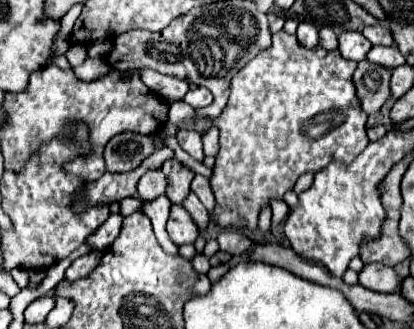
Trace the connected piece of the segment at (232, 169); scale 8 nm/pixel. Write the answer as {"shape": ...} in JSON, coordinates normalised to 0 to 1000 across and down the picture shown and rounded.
{"shape":[[[669,97],[659,103],[659,128],[655,128],[655,146],[635,152],[630,164],[621,164],[587,213],[577,213],[568,225],[568,237],[558,243],[558,292],[553,292],[553,310],[543,322],[543,334],[534,340],[529,359],[510,365],[505,359],[483,359],[471,331],[447,310],[418,310],[413,322],[413,347],[408,347],[408,377],[423,377],[430,392],[471,395],[483,401],[483,395],[495,395],[490,383],[529,383],[529,468],[519,480],[519,511],[514,511],[514,535],[510,535],[510,571],[514,571],[514,590],[519,590],[519,632],[510,644],[510,669],[534,687],[534,693],[553,693],[553,687],[568,687],[568,693],[597,693],[597,699],[621,699],[621,669],[626,669],[626,650],[640,626],[650,626],[650,614],[659,602],[669,608],[684,608],[688,584],[708,578],[717,541],[732,529],[732,523],[768,523],[780,517],[790,498],[800,498],[804,486],[809,492],[848,492],[853,480],[862,480],[862,468],[872,468],[886,444],[886,407],[882,407],[882,371],[886,371],[886,347],[877,334],[867,334],[867,310],[862,310],[862,292],[857,292],[857,261],[848,249],[848,231],[853,231],[853,213],[862,207],[857,188],[843,188],[833,176],[824,176],[824,164],[814,164],[814,152],[795,158],[795,152],[775,152],[766,140],[766,152],[742,152],[732,146],[713,109],[693,103],[693,97]]]}

